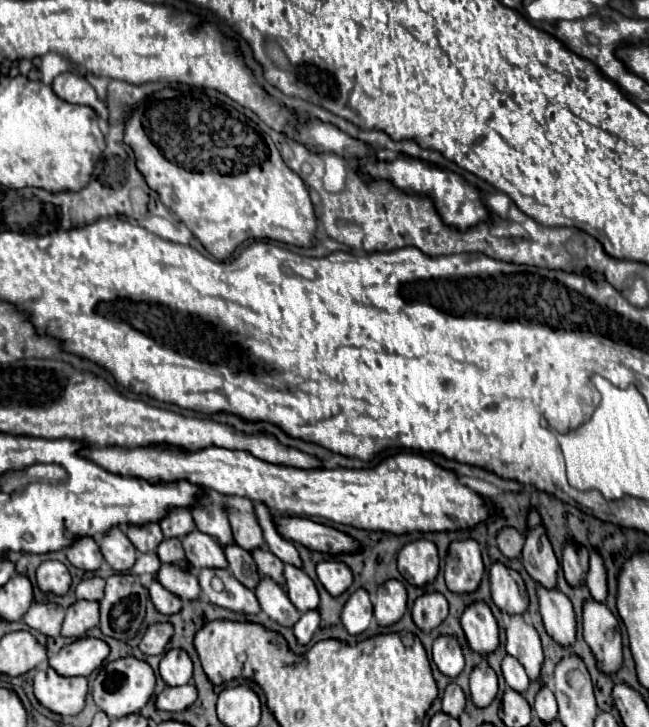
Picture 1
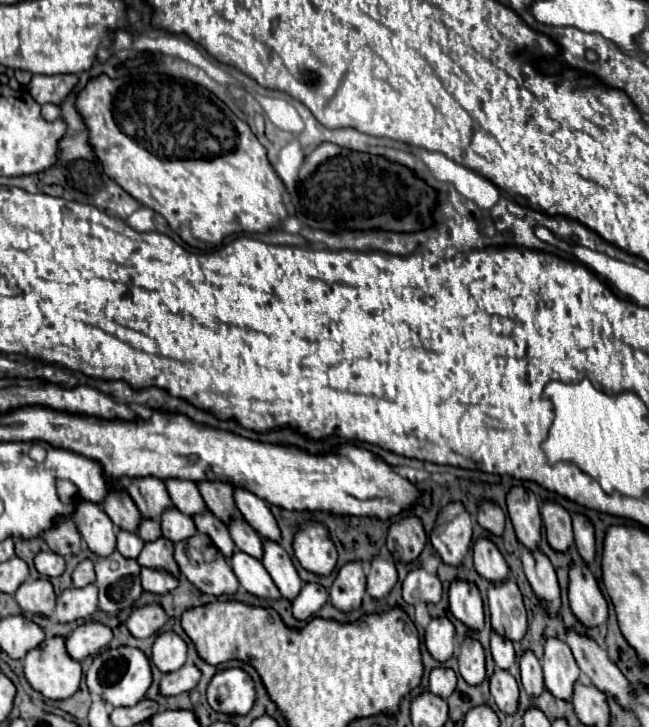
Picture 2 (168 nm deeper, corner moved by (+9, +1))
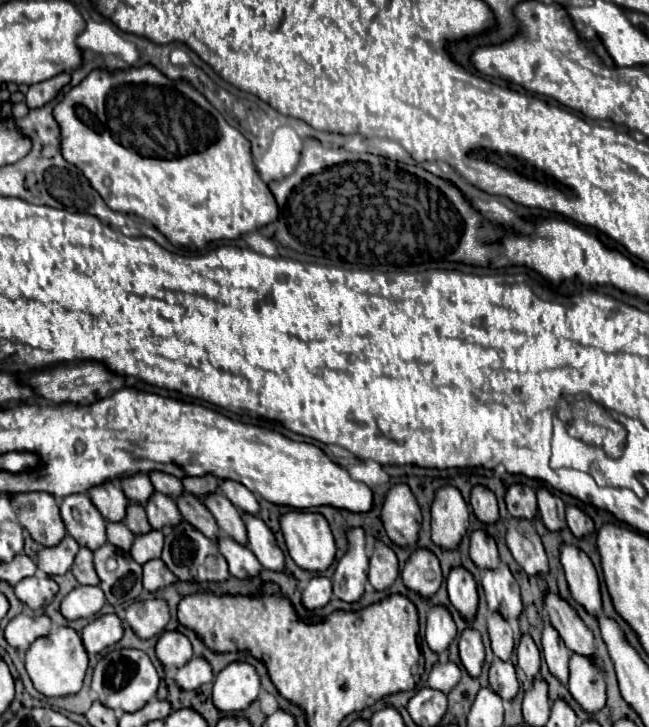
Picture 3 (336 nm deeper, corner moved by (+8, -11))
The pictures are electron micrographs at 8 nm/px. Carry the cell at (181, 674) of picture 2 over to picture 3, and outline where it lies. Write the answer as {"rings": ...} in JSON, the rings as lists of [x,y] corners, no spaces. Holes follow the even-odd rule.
{"rings":[[[194,656],[192,660],[188,660],[182,668],[178,668],[178,672],[174,674],[174,680],[180,688],[184,690],[194,690],[206,682],[214,680],[214,672],[210,662],[204,656]]]}

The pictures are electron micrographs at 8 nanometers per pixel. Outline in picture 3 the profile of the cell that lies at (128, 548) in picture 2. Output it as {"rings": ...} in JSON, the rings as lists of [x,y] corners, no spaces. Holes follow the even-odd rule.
{"rings":[[[106,522],[106,536],[108,536],[108,542],[114,544],[116,548],[124,550],[124,552],[130,552],[130,546],[132,546],[132,540],[134,540],[134,534],[126,528],[124,522]]]}

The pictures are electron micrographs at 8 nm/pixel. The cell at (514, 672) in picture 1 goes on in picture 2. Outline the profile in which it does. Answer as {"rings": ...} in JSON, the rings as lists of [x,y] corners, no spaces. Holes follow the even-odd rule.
{"rings":[[[493,632],[491,636],[491,654],[493,654],[493,660],[499,668],[505,668],[509,670],[513,664],[515,664],[515,650],[513,650],[513,644],[507,640],[507,638],[501,638],[499,634]]]}

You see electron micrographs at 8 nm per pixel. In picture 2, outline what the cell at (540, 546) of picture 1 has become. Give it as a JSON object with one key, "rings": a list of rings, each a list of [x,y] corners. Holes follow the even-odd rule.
{"rings":[[[513,488],[507,494],[507,510],[509,518],[515,528],[517,540],[529,548],[529,552],[537,552],[541,540],[541,514],[539,514],[539,500],[533,492]]]}

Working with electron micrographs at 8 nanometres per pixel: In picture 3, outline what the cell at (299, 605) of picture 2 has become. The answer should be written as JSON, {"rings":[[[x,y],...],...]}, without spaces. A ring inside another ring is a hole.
{"rings":[[[314,576],[302,592],[302,602],[310,610],[326,606],[330,598],[332,598],[332,582],[326,576]]]}

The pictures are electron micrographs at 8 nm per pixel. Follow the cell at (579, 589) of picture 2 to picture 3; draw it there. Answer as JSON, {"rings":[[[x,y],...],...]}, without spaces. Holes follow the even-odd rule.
{"rings":[[[562,544],[560,546],[560,562],[566,572],[566,580],[570,592],[576,602],[580,602],[590,614],[600,616],[602,598],[598,586],[598,574],[594,570],[592,560],[576,546]]]}

